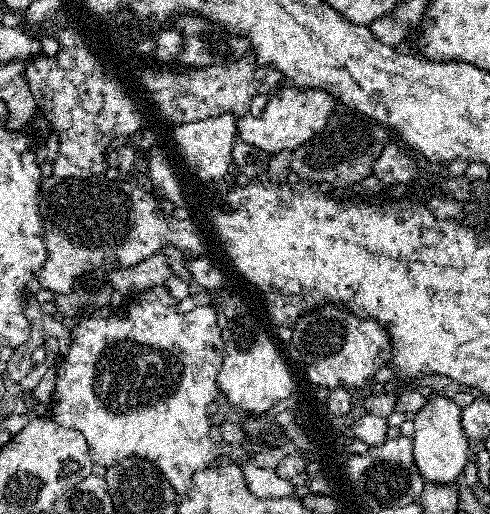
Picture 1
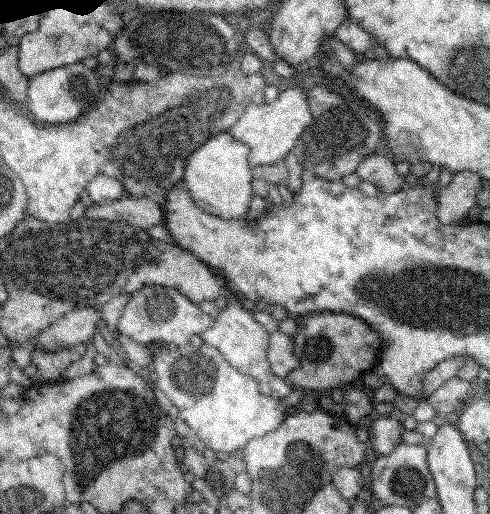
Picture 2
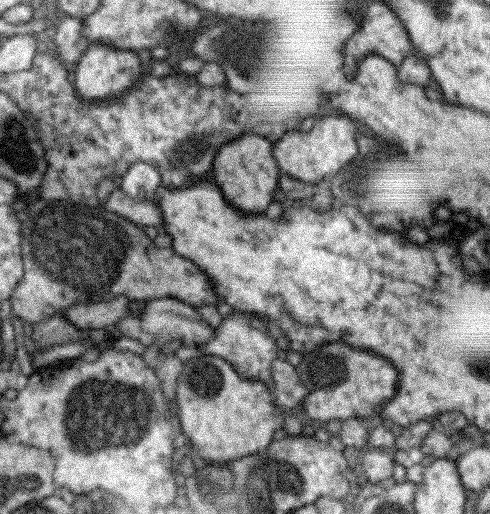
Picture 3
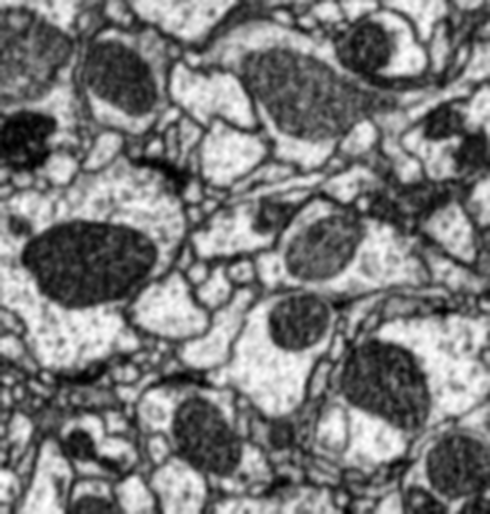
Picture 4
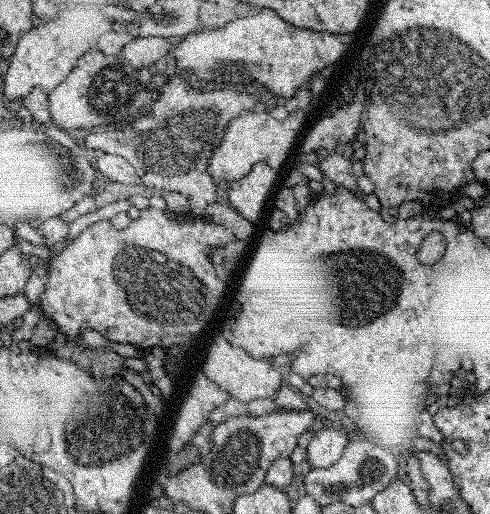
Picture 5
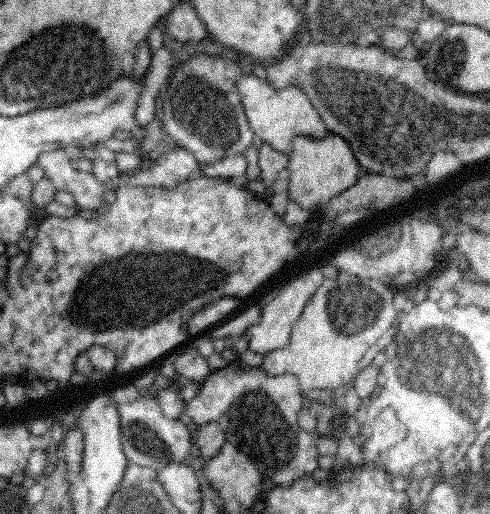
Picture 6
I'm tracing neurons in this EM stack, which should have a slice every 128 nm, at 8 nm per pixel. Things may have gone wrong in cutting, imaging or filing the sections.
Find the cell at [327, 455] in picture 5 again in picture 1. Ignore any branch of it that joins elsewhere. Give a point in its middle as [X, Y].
[370, 428]

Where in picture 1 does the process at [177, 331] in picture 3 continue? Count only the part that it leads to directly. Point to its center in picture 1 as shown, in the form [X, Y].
[206, 273]

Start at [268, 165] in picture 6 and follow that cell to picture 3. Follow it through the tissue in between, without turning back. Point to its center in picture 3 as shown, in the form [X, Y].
[295, 191]

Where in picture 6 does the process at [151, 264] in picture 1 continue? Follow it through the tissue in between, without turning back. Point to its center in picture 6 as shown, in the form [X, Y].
[488, 258]

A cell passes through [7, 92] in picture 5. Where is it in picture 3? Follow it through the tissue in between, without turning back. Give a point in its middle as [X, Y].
[134, 16]

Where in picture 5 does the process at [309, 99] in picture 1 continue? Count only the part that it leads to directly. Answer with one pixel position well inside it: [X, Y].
[254, 137]

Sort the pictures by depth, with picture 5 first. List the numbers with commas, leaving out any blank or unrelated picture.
5, 4, 6, 2, 3, 1

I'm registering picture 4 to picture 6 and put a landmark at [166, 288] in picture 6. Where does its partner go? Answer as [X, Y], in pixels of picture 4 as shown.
[90, 266]

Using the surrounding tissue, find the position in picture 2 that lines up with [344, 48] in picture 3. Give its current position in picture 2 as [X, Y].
[287, 20]

